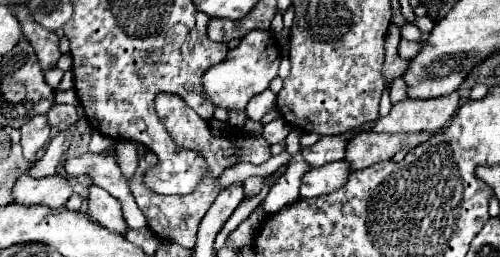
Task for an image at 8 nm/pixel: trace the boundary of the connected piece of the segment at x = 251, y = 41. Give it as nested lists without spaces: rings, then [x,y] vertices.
[[[254,30],[246,34],[236,48],[232,48],[224,62],[216,64],[204,74],[204,92],[206,98],[214,102],[214,106],[222,106],[226,110],[244,110],[246,102],[264,92],[270,82],[278,76],[278,64],[280,64],[280,52],[278,42],[272,36],[272,32],[266,30]]]

